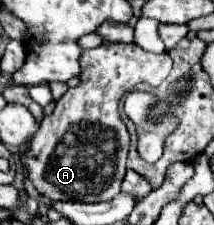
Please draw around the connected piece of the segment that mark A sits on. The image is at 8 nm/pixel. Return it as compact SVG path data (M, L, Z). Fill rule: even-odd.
M104 43L94 49L88 49L80 57L80 83L74 89L68 89L58 101L50 117L42 119L40 133L28 143L26 153L20 153L20 163L28 171L28 179L36 191L46 199L62 201L112 201L120 193L120 183L126 173L126 155L130 147L130 135L120 117L118 103L120 99L138 83L150 83L156 87L166 79L172 69L172 57L168 51L150 53L140 49L134 43Z

